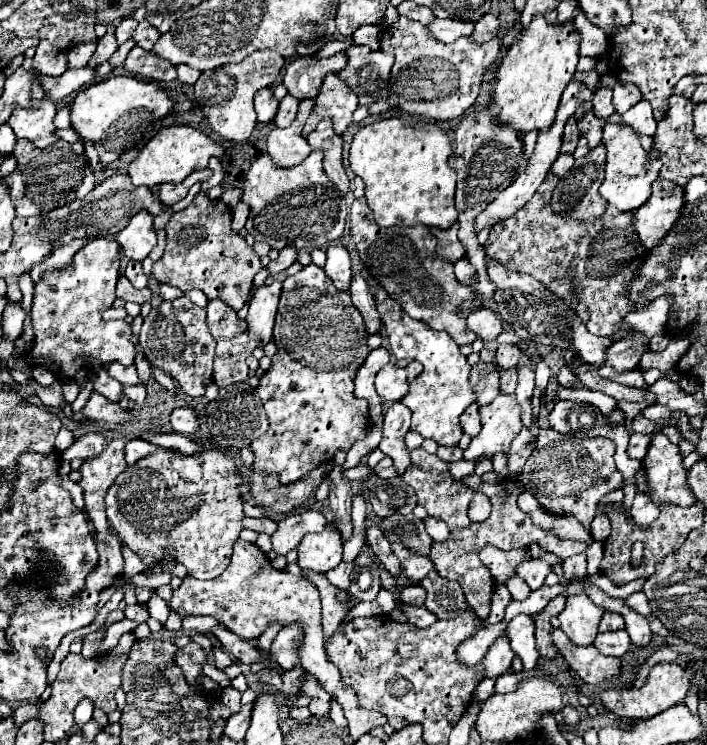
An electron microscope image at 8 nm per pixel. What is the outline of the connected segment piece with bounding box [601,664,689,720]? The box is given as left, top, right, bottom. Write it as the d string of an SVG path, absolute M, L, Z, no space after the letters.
M657 664L651 668L649 680L643 688L619 688L619 690L605 690L601 700L605 704L607 710L615 712L621 718L629 718L629 720L649 720L653 716L657 716L659 712L681 704L681 700L685 698L689 690L689 676L687 672L679 666L679 664Z

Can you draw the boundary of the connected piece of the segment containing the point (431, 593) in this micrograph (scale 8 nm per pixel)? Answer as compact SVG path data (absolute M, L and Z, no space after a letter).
M431 570L423 580L421 586L427 592L425 608L431 610L437 618L457 616L457 612L465 612L467 602L457 582L441 578L435 570Z

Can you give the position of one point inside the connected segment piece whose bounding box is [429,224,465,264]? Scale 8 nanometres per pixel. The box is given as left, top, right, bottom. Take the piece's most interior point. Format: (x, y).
(448, 247)

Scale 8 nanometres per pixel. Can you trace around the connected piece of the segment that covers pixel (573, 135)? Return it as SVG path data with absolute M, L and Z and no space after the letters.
M569 118L569 124L565 124L565 132L563 132L561 154L573 154L579 136L581 136L581 132L579 132L579 128L577 128L577 120L575 120L575 118Z

